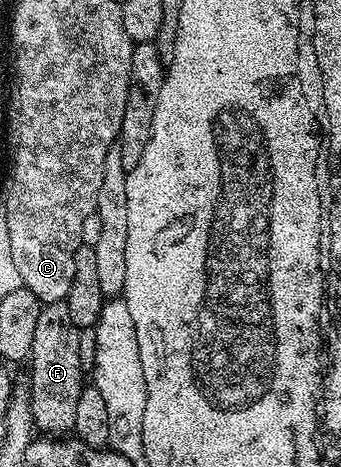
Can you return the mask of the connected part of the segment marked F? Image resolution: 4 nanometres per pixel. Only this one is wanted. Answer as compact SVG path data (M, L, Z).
M53 301L43 304L28 358L29 364L32 363L28 392L35 428L49 436L69 434L75 425L76 406L84 388L79 335L80 332L72 323L65 302Z

